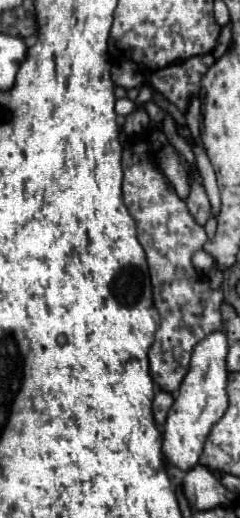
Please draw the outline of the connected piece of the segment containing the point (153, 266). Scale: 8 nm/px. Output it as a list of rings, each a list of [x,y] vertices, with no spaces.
[[[139,140],[131,148],[129,156],[123,156],[123,198],[129,214],[137,224],[139,242],[147,254],[153,300],[161,314],[161,326],[155,332],[155,342],[149,350],[149,372],[161,390],[177,392],[181,380],[187,374],[193,346],[209,332],[223,330],[223,316],[219,310],[223,292],[199,286],[199,274],[191,264],[191,256],[203,248],[207,234],[193,220],[187,204],[179,200],[175,190],[167,186],[165,176],[155,170],[149,152],[149,142]]]

